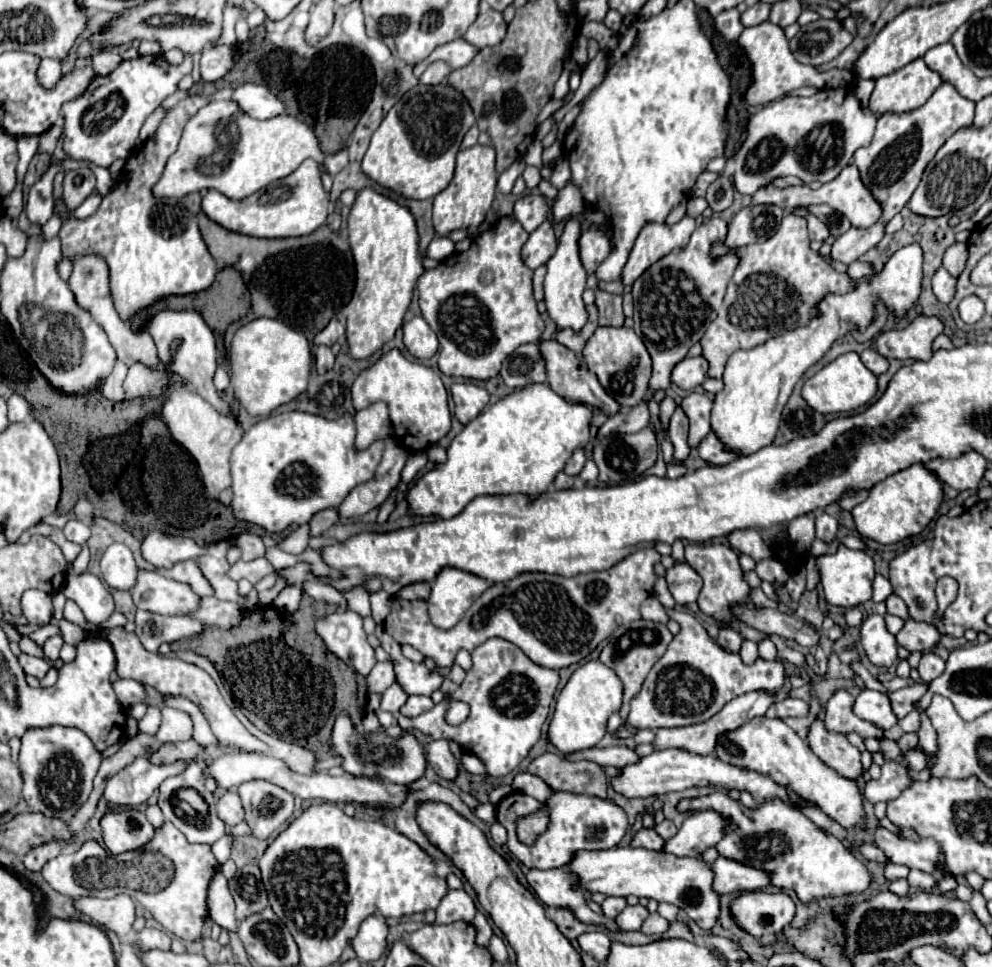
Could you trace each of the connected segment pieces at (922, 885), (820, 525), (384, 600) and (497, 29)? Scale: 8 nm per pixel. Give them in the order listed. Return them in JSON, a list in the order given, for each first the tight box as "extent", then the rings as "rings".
[{"extent":[907,869,937,891],"rings":[[[913,869],[907,877],[907,883],[909,887],[915,887],[915,889],[923,889],[923,891],[929,891],[935,887],[937,883],[937,875],[929,875],[929,873],[921,873],[917,869]]]},{"extent":[815,511,837,541],"rings":[[[819,511],[817,519],[815,519],[815,529],[817,529],[817,539],[831,541],[837,535],[837,519]]]},{"extent":[371,593,391,623],"rings":[[[371,593],[371,609],[373,609],[373,619],[375,623],[383,623],[385,617],[391,611],[391,595],[389,593]]]},{"extent":[463,9,507,47],"rings":[[[489,9],[487,13],[481,13],[475,23],[467,29],[463,39],[475,47],[489,47],[489,45],[499,45],[505,39],[507,33],[507,23],[503,21],[503,15],[497,13],[495,9]]]}]

